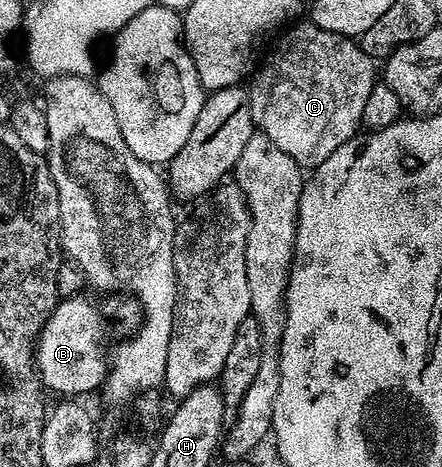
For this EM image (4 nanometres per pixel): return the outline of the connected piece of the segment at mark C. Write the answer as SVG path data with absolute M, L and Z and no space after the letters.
M308 21L301 22L284 32L286 35L281 39L281 47L275 48L266 57L261 72L248 80L247 90L254 128L279 145L279 149L283 149L283 153L287 153L287 157L295 160L302 169L312 169L331 157L339 145L358 134L362 126L363 107L375 84L375 63L367 53L363 53L360 45L349 47L348 38L327 33L327 29L319 29Z

